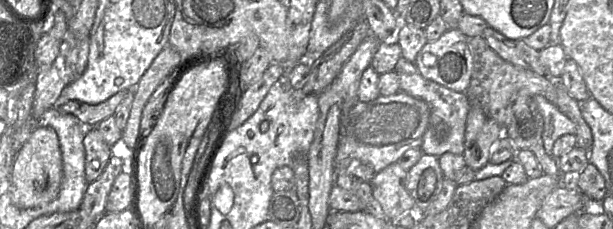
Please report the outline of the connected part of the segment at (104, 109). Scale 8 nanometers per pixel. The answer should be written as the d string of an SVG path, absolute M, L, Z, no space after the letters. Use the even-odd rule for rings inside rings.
M122 90L99 104L88 104L70 100L58 109L76 116L86 127L96 127L101 121L114 115L116 108L125 98L128 90Z

